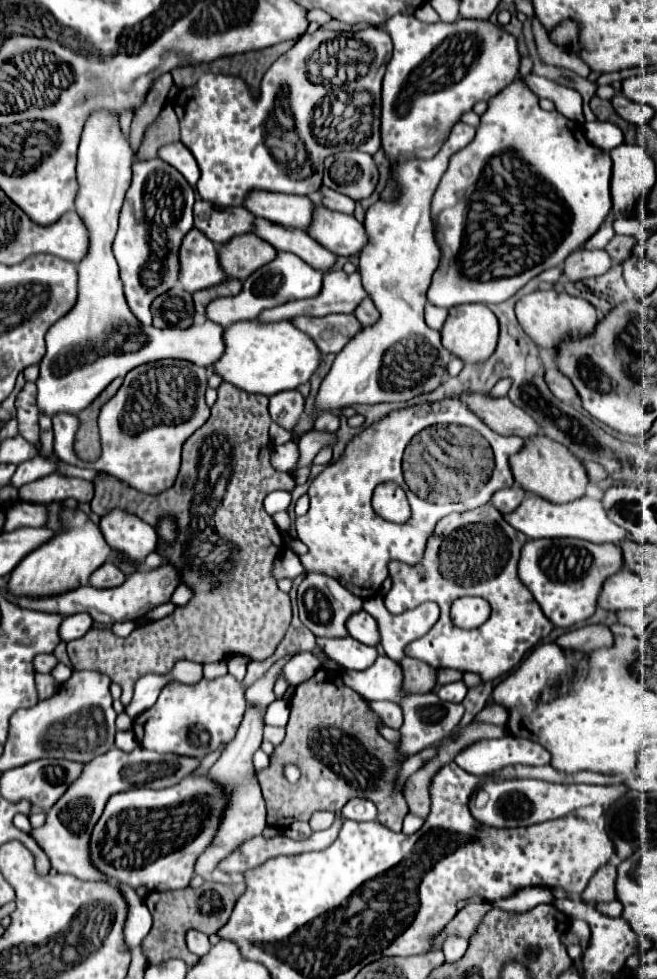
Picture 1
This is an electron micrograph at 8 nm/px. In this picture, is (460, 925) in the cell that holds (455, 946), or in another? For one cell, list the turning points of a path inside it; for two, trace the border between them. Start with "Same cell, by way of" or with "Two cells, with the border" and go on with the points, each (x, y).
Two cells, with the border (442, 951), (443, 946), (450, 937), (462, 938), (464, 939), (464, 941), (468, 941)

